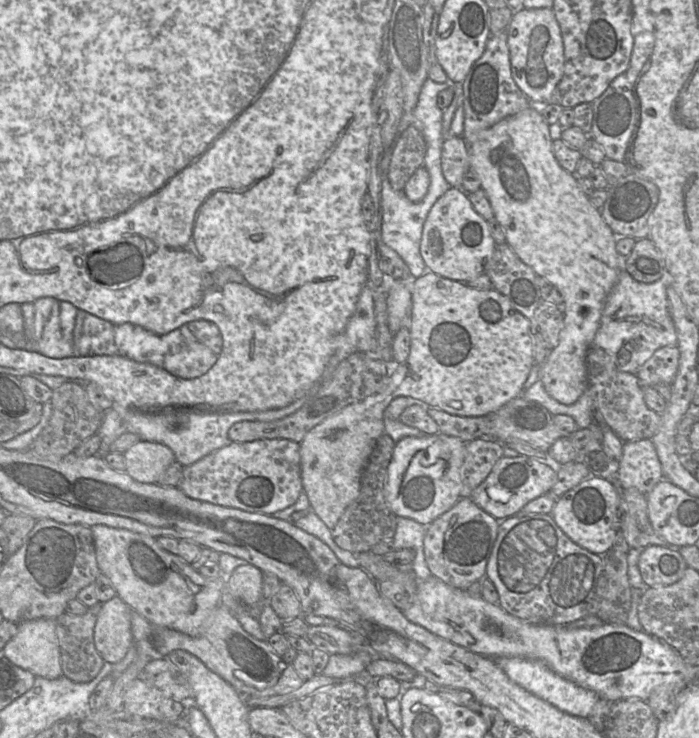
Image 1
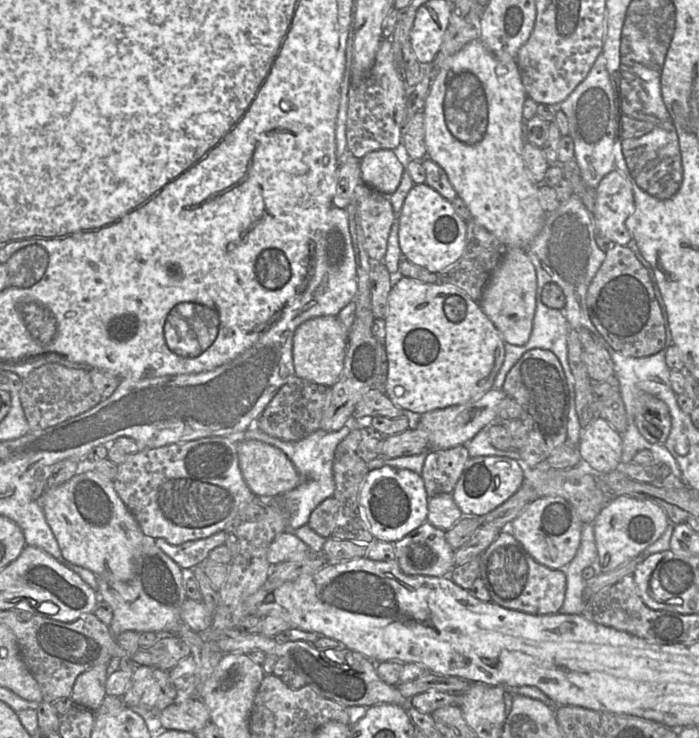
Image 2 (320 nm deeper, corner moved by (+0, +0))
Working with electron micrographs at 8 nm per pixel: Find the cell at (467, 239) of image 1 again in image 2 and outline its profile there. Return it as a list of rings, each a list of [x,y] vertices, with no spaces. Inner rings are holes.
[[[414,184],[399,217],[399,245],[403,257],[430,272],[439,273],[462,256],[466,231],[466,221],[456,213],[451,202],[427,184]]]

